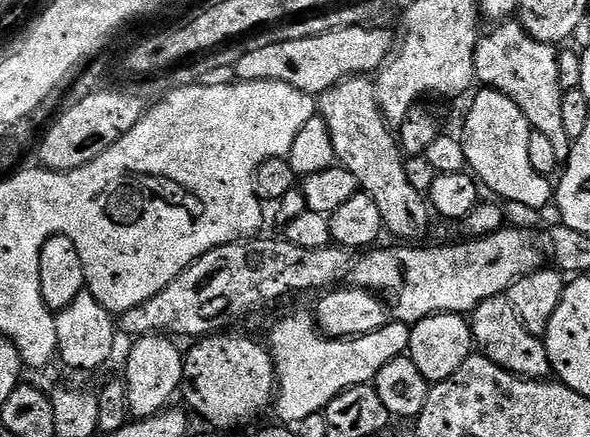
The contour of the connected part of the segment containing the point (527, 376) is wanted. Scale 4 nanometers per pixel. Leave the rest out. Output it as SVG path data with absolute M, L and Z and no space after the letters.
M503 294L480 302L480 306L475 308L472 313L470 329L474 332L474 342L477 351L481 355L487 356L496 366L508 370L513 376L520 376L523 380L546 380L551 375L552 369L545 339L532 334L532 330L528 330L528 326L524 326L524 322L520 322L520 314L516 314L509 295Z

